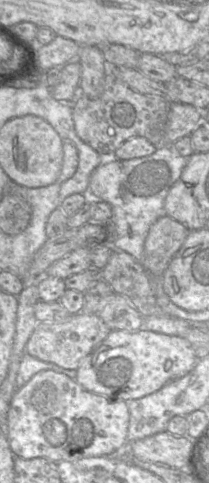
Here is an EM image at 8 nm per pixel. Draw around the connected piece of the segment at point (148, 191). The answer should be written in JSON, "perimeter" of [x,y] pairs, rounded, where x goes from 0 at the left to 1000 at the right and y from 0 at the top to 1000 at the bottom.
{"perimeter":[[[766,300],[718,323],[617,331],[498,333],[440,358],[421,406],[536,429],[522,458],[541,470],[541,518],[622,526],[684,549],[689,505],[718,470],[789,447],[789,410],[861,369],[900,327],[866,323],[823,300]]]}

